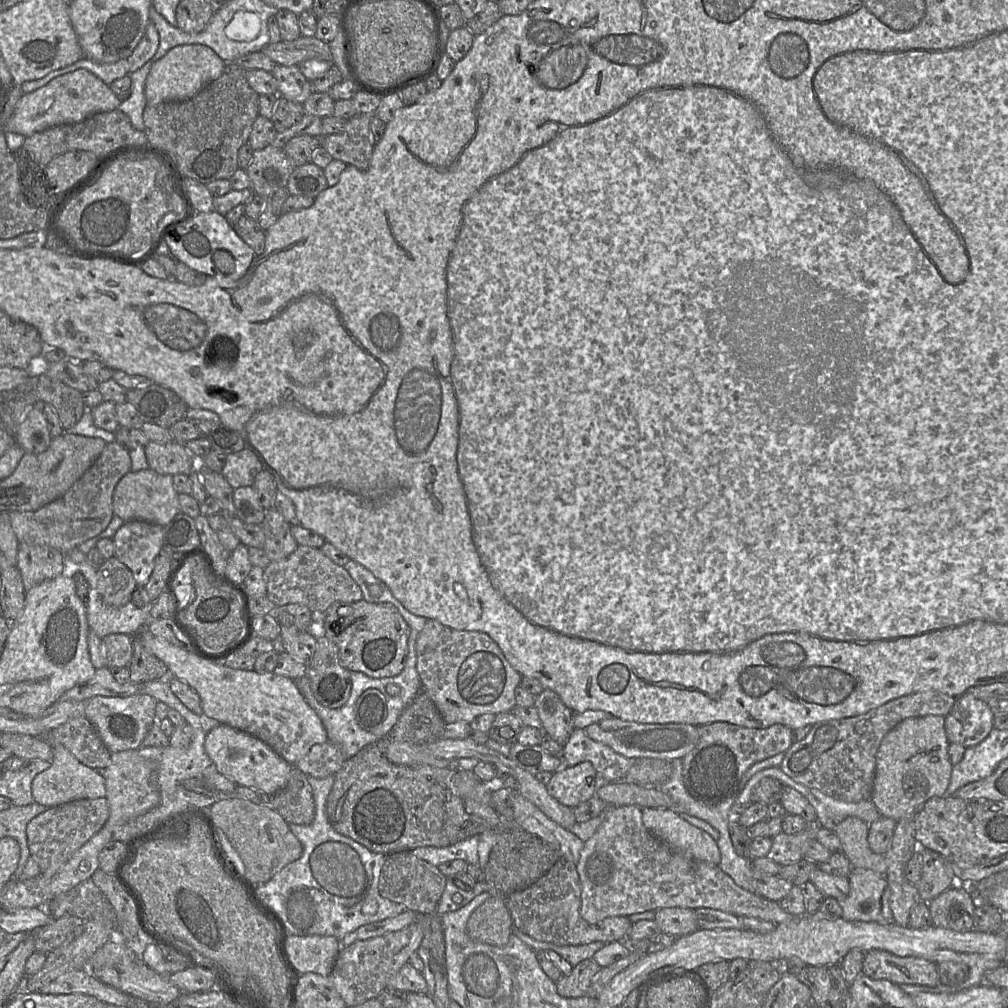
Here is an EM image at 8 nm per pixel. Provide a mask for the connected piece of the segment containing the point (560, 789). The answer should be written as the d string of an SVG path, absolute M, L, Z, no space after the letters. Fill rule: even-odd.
M588 761L571 767L562 764L546 789L561 804L575 808L595 794L595 777L596 770Z

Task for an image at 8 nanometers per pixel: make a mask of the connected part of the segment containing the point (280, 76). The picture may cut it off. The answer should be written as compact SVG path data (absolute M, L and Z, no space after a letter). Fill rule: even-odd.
M276 65L271 73L277 81L278 93L286 99L303 104L313 92L311 82L297 65Z

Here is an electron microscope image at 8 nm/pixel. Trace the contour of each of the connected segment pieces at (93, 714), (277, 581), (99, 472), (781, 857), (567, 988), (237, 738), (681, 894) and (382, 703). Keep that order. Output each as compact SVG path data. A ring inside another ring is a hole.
M147 694L131 696L94 696L86 701L85 716L92 723L111 753L138 750L155 721L157 700Z
M299 545L288 557L271 561L264 568L264 580L266 583L266 596L276 606L287 604L299 604L309 610L325 612L334 602L358 602L363 599L361 589L352 579L343 566L334 563L325 556L321 549Z
M106 443L93 465L60 498L36 511L9 511L12 529L19 543L42 545L68 553L81 543L99 535L114 515L112 497L119 480L131 471L128 450L118 443Z
M816 823L815 825L809 825L808 828L797 834L789 835L780 832L772 838L772 847L766 857L780 866L801 860L804 858L807 844L811 840L816 840L816 833L819 828L820 826Z
M585 959L573 967L570 975L562 976L556 982L556 989L560 996L579 998L586 996L595 976L602 968L593 960Z
M226 724L213 728L207 734L205 750L218 772L237 785L261 790L268 795L273 795L286 786L290 771L295 766L259 738Z
M607 805L604 819L594 835L584 842L576 869L581 883L580 915L590 924L607 917L630 916L648 910L662 908L712 908L738 917L755 917L775 925L789 922L796 916L781 908L775 902L739 887L719 865L697 861L673 851L653 836L644 826L642 809L636 805Z
M377 689L365 690L356 701L356 722L367 732L375 734L384 724L387 715L386 699Z

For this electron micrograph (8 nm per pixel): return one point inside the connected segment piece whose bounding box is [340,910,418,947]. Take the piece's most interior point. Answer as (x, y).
(376, 929)

